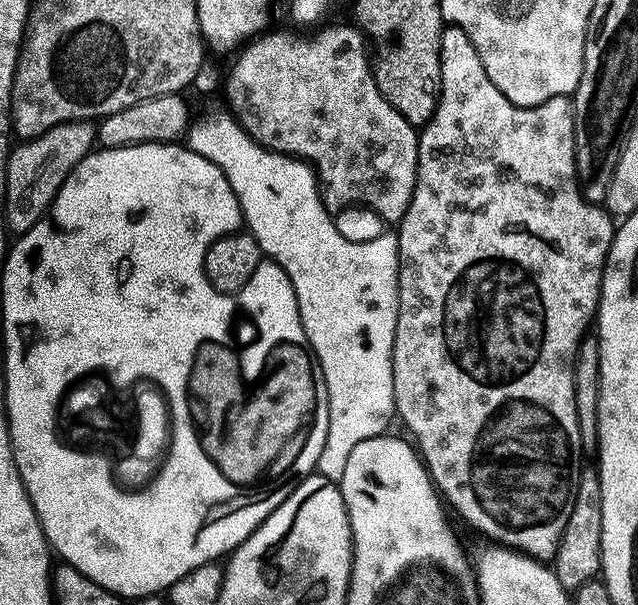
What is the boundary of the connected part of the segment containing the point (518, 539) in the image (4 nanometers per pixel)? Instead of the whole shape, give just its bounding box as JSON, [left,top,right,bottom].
[392,28,618,564]

